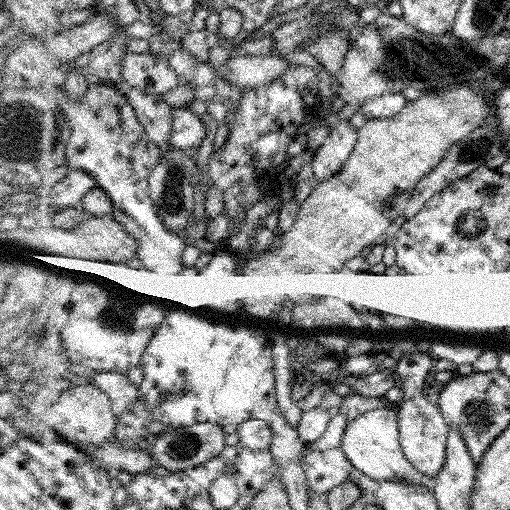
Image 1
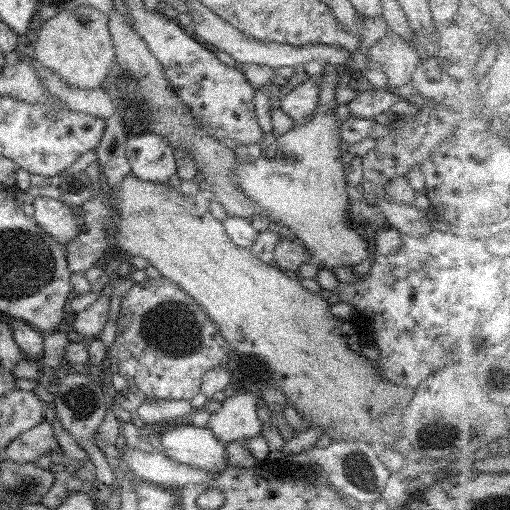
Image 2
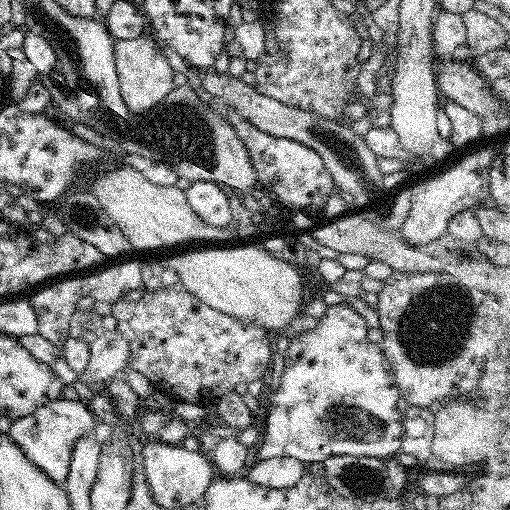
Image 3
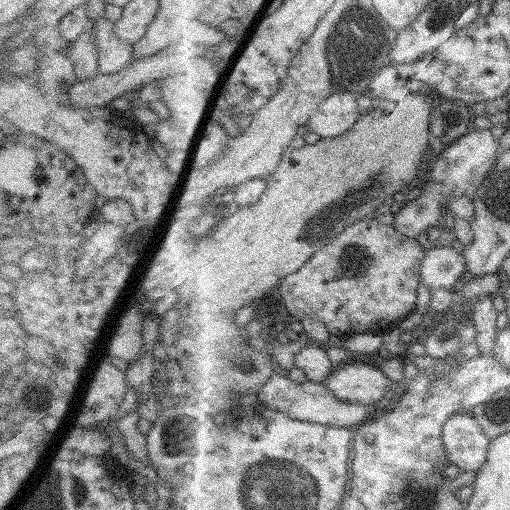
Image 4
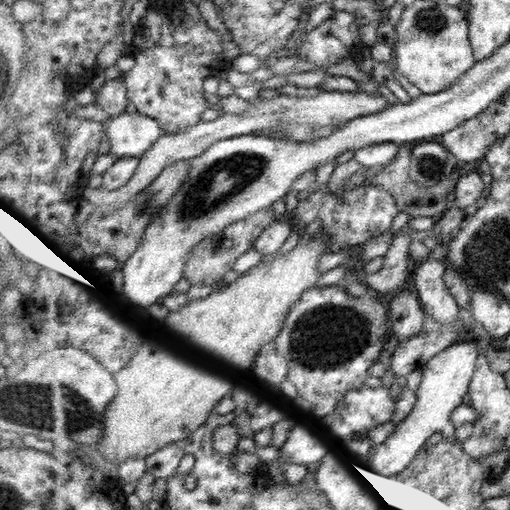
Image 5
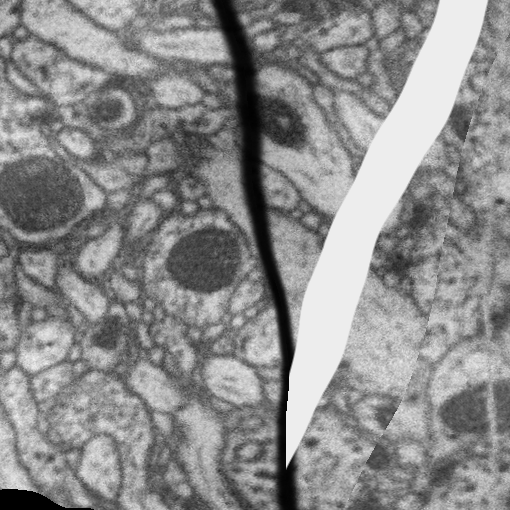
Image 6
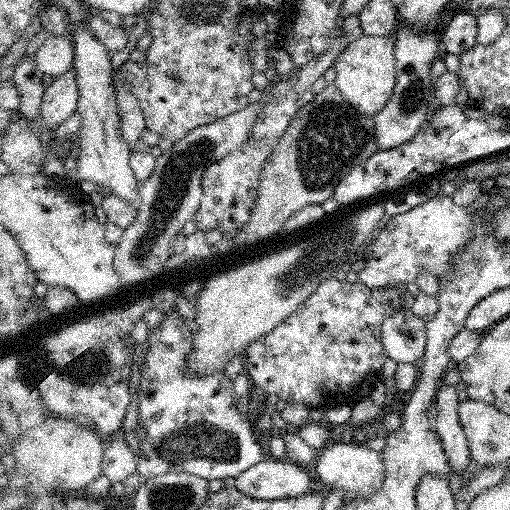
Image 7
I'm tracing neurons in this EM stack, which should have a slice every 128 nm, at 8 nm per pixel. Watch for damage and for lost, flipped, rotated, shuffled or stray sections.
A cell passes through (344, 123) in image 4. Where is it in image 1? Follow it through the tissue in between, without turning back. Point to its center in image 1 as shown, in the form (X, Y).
(330, 160)

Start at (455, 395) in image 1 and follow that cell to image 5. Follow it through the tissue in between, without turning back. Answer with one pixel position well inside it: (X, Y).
(498, 413)

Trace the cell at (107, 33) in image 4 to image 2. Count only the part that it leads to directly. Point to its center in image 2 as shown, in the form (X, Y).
(396, 56)

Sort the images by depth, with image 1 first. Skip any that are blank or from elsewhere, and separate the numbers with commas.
1, 3, 7, 4, 2, 6, 5

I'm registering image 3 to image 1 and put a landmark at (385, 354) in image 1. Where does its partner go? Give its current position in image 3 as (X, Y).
(157, 389)

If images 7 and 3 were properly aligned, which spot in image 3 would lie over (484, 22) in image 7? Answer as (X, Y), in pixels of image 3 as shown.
(17, 43)

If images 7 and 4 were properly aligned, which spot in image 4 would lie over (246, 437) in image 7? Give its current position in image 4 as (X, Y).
(268, 356)

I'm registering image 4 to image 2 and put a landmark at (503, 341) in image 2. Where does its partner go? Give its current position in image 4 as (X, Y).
(30, 355)

